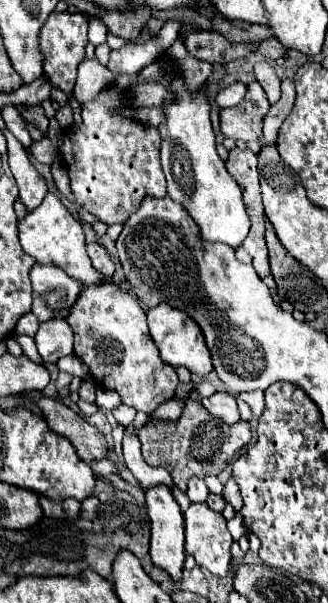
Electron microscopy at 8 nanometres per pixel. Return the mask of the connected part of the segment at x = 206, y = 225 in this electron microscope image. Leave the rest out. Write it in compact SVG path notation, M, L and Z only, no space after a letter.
M166 50L160 52L156 64L160 66L158 84L172 94L172 100L162 104L164 122L158 126L162 136L160 158L168 180L168 196L186 208L208 242L224 242L238 248L250 230L250 220L242 204L242 190L228 174L216 152L214 130L210 124L208 82L204 82L198 90L190 90L182 66L176 64Z

